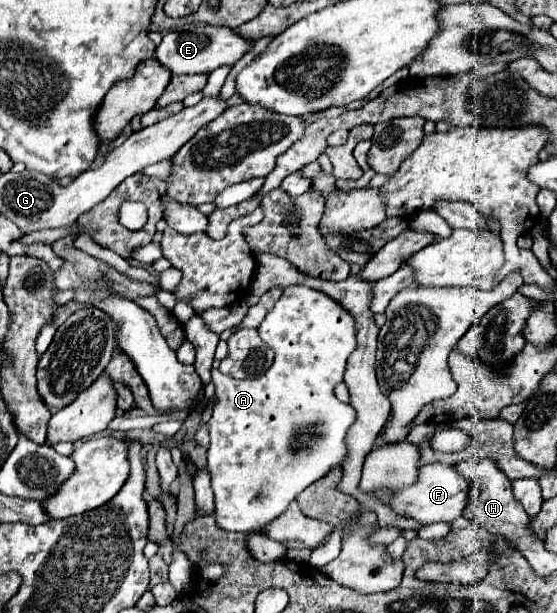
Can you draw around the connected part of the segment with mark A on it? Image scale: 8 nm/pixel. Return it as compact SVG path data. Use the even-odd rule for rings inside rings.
M286 287L274 309L260 323L258 333L276 351L272 367L258 379L234 379L212 369L216 403L206 423L212 439L208 469L216 495L216 523L218 527L222 523L220 529L242 533L264 533L266 525L282 515L310 483L328 475L336 465L342 465L342 459L346 459L346 431L356 419L354 407L338 401L334 395L334 387L346 371L346 359L356 347L356 321L350 311L312 287Z

